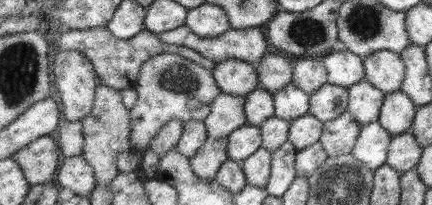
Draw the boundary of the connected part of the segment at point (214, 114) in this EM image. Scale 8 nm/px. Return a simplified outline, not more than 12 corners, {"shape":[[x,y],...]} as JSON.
{"shape":[[220,94],[203,121],[207,144],[191,158],[200,178],[216,178],[229,138],[247,124],[246,97]]}

